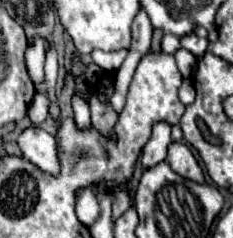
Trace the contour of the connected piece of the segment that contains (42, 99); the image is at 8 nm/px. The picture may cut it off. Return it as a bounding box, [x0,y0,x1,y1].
[27,92,51,124]

